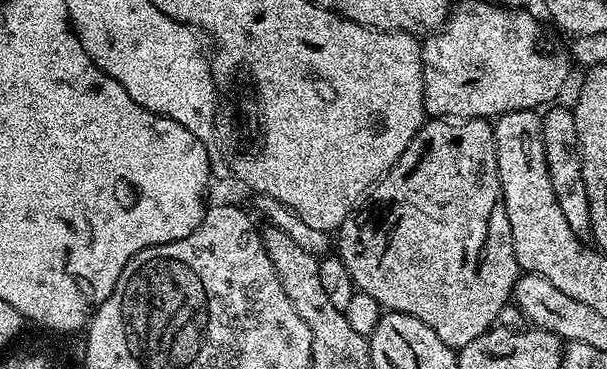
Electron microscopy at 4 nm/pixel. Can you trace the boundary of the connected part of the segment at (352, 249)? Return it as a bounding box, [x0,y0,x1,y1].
[336,117,520,348]

